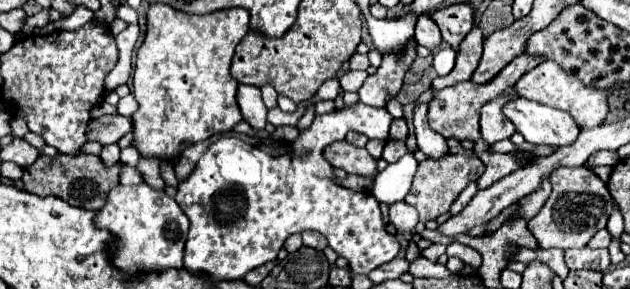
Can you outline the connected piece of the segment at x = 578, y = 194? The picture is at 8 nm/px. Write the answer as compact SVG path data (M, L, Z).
M560 166L550 174L552 194L542 206L540 214L532 220L530 232L538 238L540 248L584 248L590 238L606 228L608 216L612 212L612 196L608 194L606 184L588 168L568 168Z

